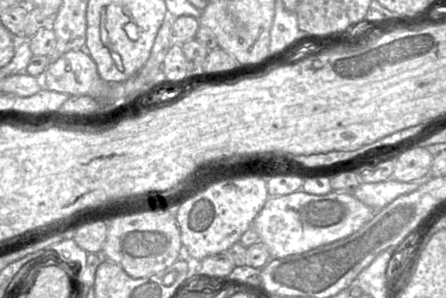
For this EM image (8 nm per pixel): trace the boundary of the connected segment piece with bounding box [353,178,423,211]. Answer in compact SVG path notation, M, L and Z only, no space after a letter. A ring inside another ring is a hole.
M389 179L378 183L361 183L353 195L374 211L380 211L397 197L417 190L423 180L400 182Z

